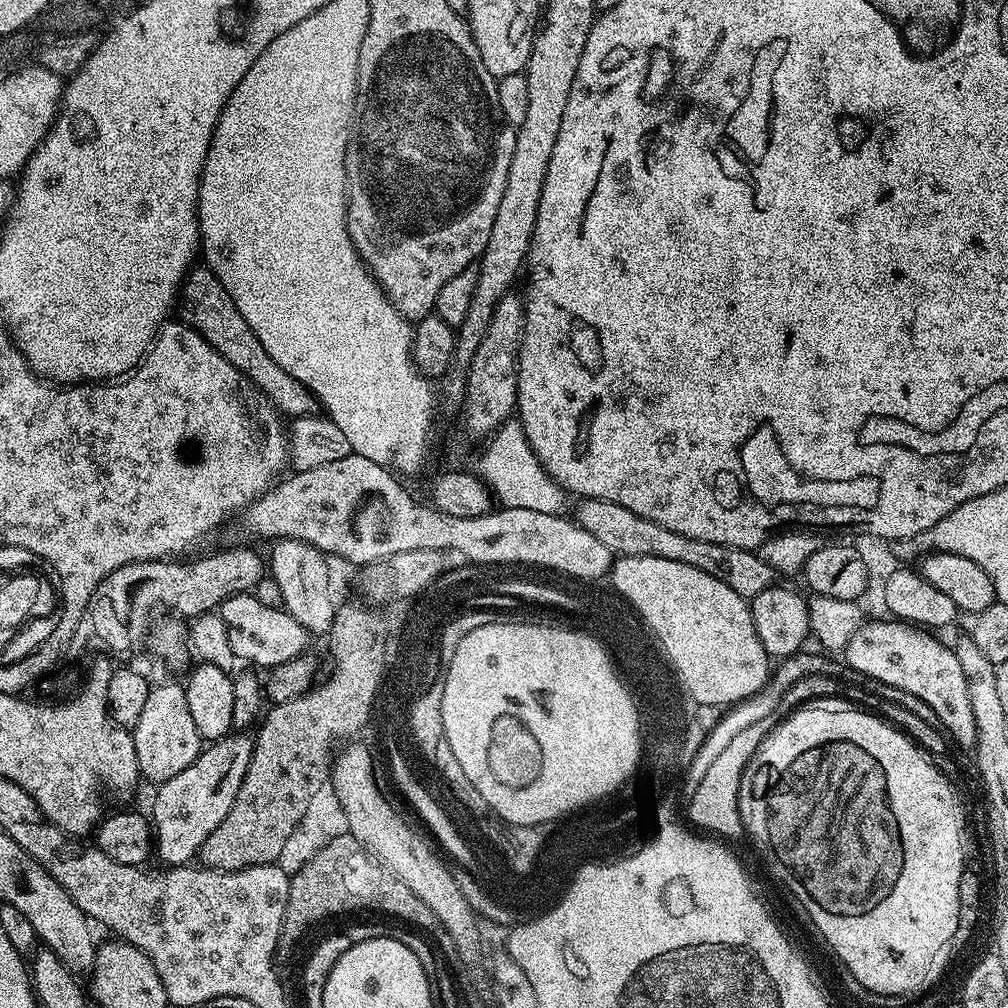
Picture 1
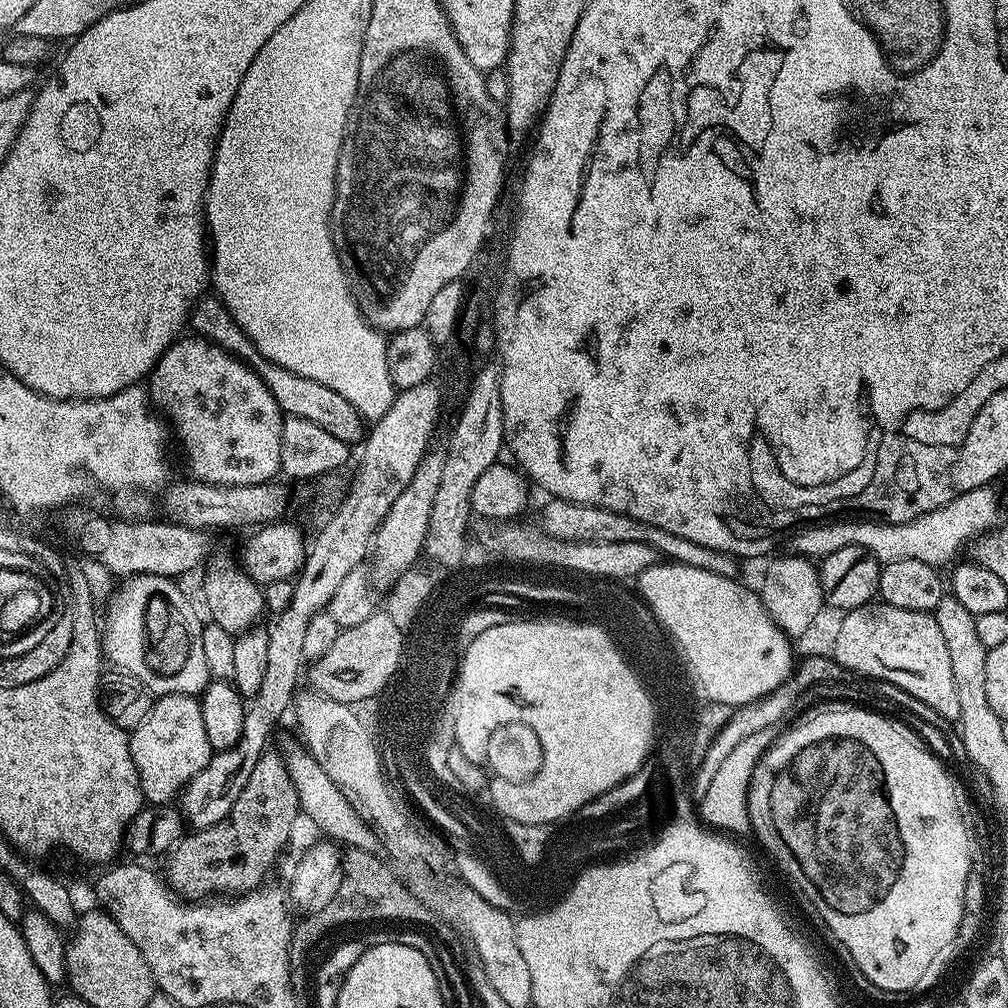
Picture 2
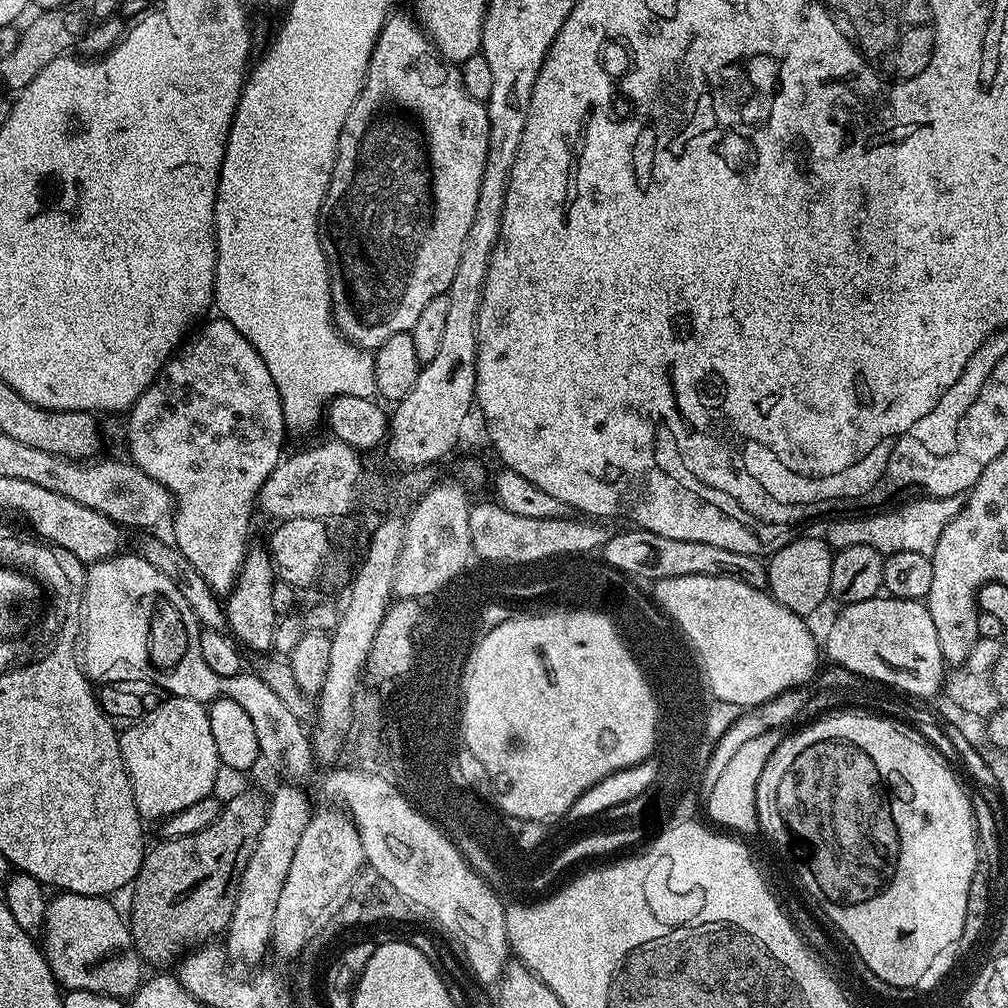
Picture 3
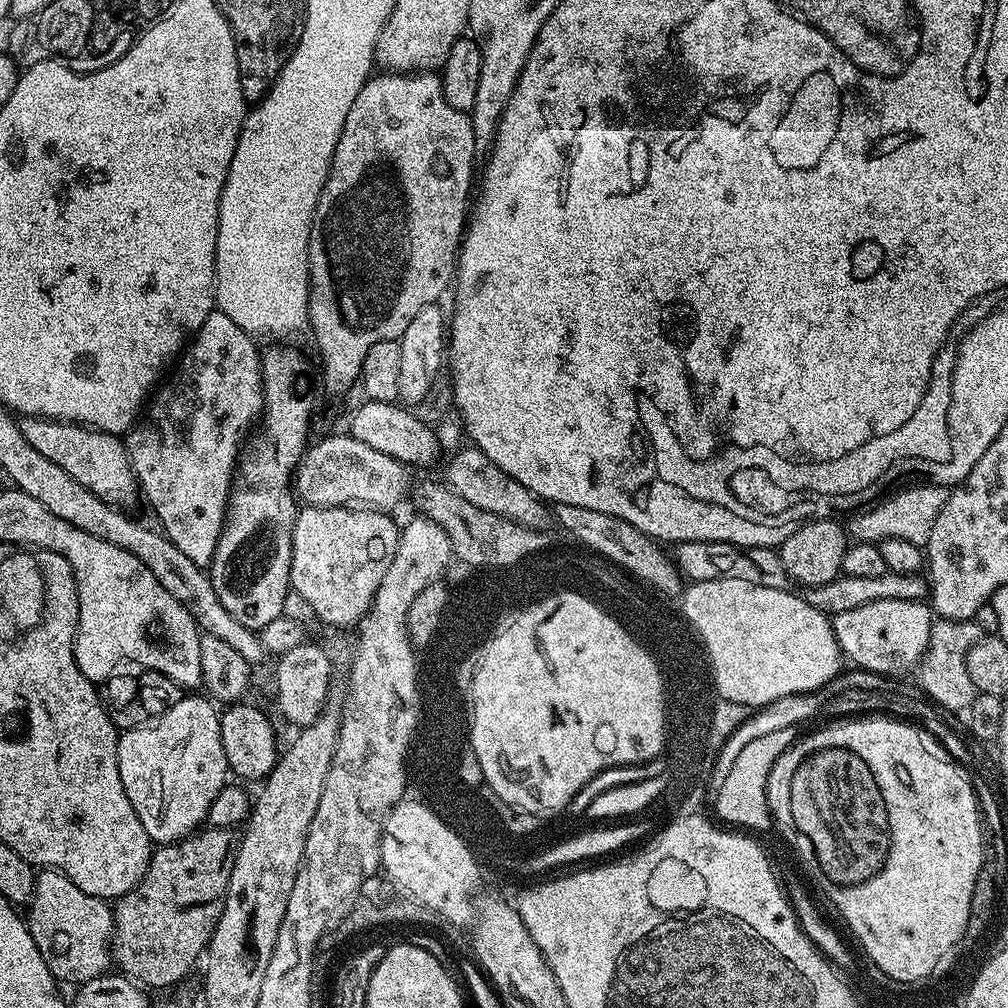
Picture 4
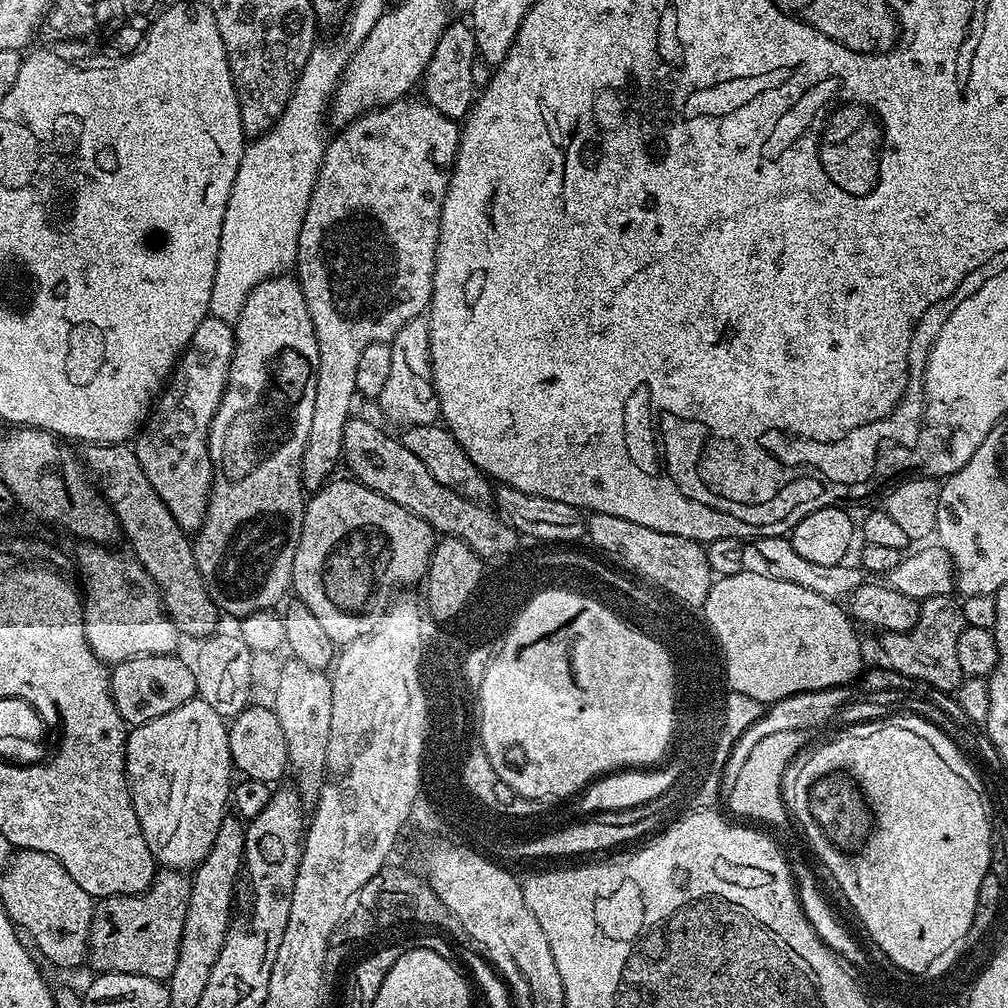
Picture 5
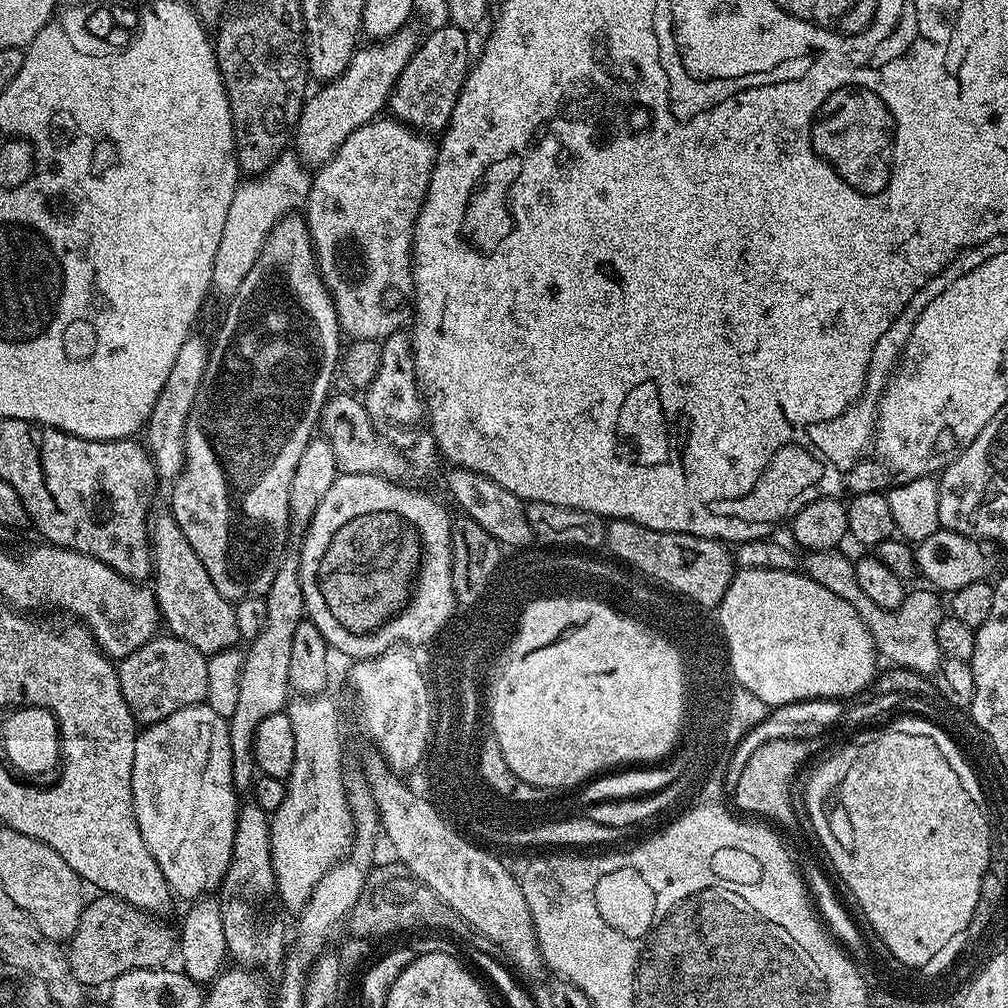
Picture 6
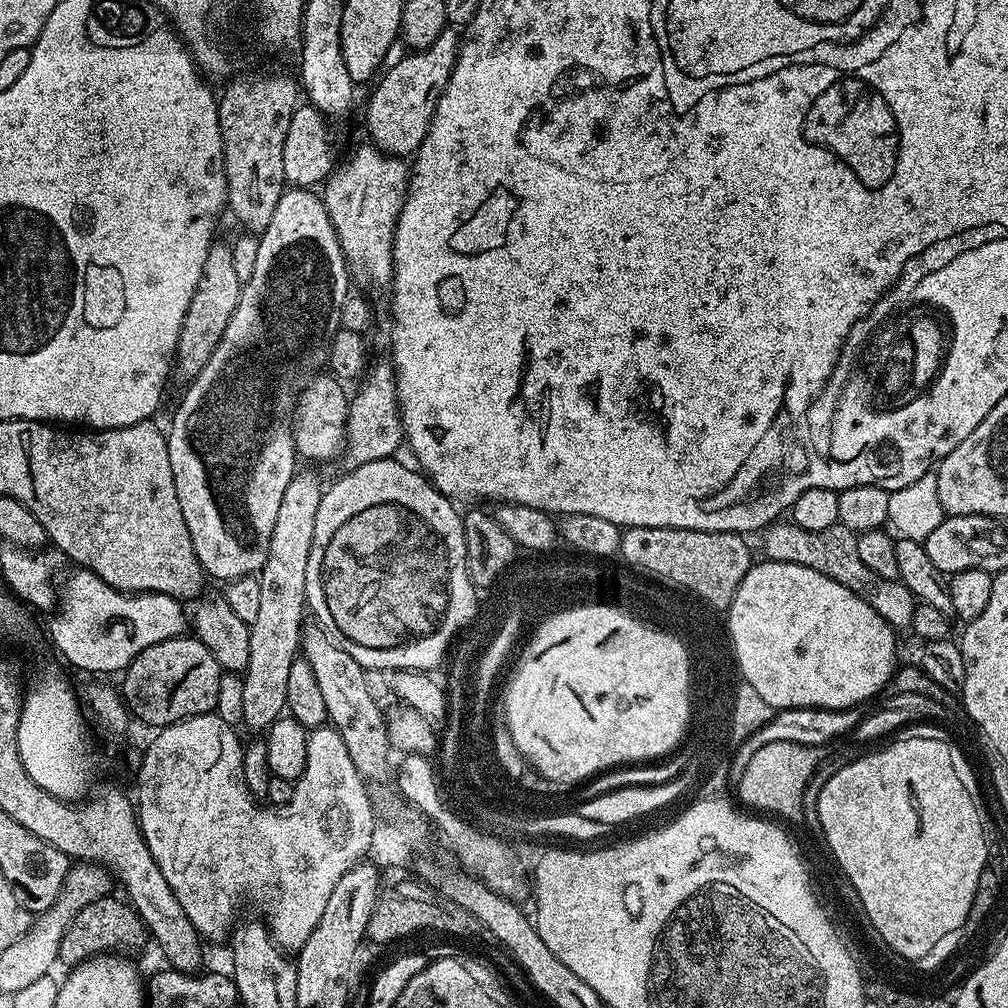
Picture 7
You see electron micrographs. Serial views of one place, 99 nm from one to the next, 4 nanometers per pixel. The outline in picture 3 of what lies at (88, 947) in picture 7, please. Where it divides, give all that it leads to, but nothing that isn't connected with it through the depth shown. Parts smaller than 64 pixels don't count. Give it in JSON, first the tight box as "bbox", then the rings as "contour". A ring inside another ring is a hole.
{"bbox":[130,792,267,966],"contour":[[[246,792],[244,794],[238,794],[234,798],[230,799],[221,807],[218,818],[214,820],[205,828],[200,830],[196,834],[190,834],[184,838],[176,838],[159,841],[160,844],[156,845],[145,851],[143,864],[139,868],[139,874],[136,875],[136,879],[132,883],[132,916],[130,915],[130,931],[133,938],[133,943],[136,945],[136,951],[140,955],[140,959],[143,963],[148,963],[154,966],[166,966],[173,962],[173,964],[181,957],[189,948],[197,947],[198,945],[207,943],[212,936],[220,933],[220,935],[227,929],[229,918],[232,916],[233,907],[236,905],[236,892],[240,885],[240,865],[244,859],[247,859],[253,852],[258,838],[258,834],[261,833],[262,826],[265,824],[265,814],[267,812],[267,799],[261,797],[256,792]]]}

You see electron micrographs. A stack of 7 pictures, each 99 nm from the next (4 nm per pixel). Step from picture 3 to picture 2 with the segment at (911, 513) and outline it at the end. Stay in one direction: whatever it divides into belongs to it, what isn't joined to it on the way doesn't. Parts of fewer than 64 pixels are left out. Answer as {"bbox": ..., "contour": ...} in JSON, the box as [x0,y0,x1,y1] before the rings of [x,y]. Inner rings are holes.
{"bbox":[791,486,1000,569],"contour":[[[985,486],[966,490],[966,494],[958,494],[958,498],[946,502],[946,506],[938,506],[938,510],[924,512],[918,518],[901,524],[881,524],[879,520],[871,518],[860,518],[855,522],[848,518],[817,522],[811,526],[801,527],[795,533],[797,536],[792,540],[791,551],[797,556],[807,556],[809,560],[819,562],[842,550],[842,546],[853,544],[865,548],[874,559],[880,561],[881,565],[915,558],[917,562],[926,562],[930,566],[943,569],[944,564],[951,565],[957,559],[955,556],[968,543],[969,547],[977,538],[997,527],[996,519],[1000,516],[1000,504],[996,501],[994,489],[995,487]]]}

